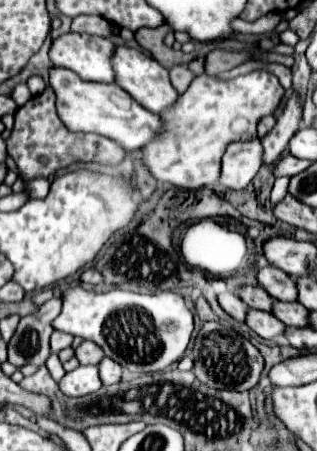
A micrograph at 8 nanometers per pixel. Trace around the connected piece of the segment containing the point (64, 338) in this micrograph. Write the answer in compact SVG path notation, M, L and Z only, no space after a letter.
M60 331L52 333L52 337L50 337L50 349L52 349L52 353L58 353L60 349L66 349L70 345L72 345L72 335L60 333Z

